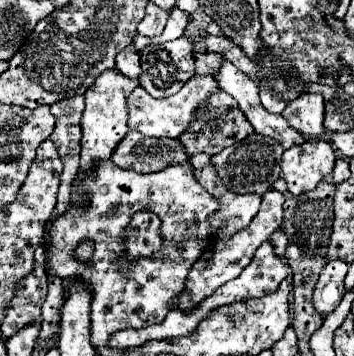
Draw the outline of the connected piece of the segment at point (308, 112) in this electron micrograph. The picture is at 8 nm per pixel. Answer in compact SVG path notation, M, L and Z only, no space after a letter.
M302 94L284 108L282 116L304 138L324 136L324 100L318 94Z

